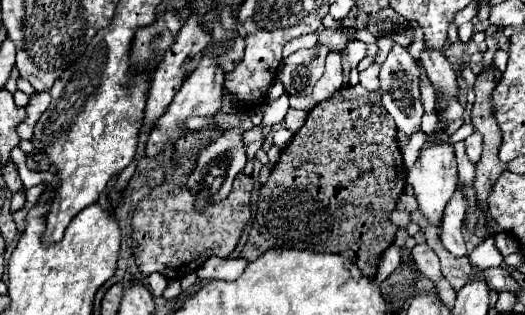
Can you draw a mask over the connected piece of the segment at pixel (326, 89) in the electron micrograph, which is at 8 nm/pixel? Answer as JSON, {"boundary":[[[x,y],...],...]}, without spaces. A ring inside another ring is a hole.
{"boundary":[[[329,52],[327,62],[325,62],[325,74],[313,88],[313,100],[323,102],[333,92],[337,92],[343,84],[345,84],[345,76],[343,76],[343,66],[341,66],[341,52]]]}

